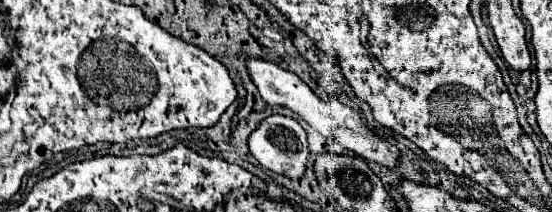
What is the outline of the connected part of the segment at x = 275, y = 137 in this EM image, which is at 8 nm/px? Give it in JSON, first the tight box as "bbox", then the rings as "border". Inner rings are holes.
{"bbox":[249,115,309,179],"border":[[[271,115],[265,121],[261,121],[261,125],[249,135],[249,151],[263,167],[289,179],[301,179],[309,161],[309,145],[305,129],[293,117],[285,115]]]}

